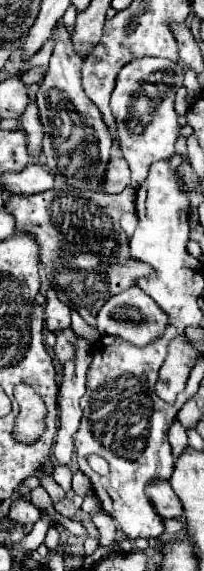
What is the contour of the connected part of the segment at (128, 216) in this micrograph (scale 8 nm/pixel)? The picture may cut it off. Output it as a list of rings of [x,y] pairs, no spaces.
[[[135,212],[125,213],[120,219],[121,228],[125,231],[129,238],[132,237],[137,223],[137,215]]]

